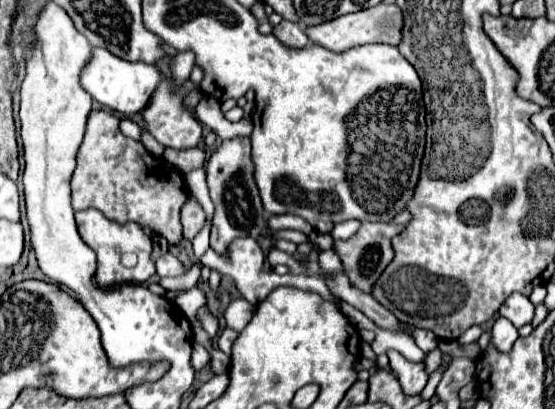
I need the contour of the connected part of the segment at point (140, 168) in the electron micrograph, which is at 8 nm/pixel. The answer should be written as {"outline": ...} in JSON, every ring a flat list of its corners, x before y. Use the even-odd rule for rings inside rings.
{"outline":[[98,109,90,113,88,129,76,157,78,165,70,181,72,207,76,211,98,209,118,223,134,221,162,235,170,245,178,245,182,239,180,209,188,199,184,177,174,165,152,155,140,141,126,137,118,123,120,117,110,111]]}

